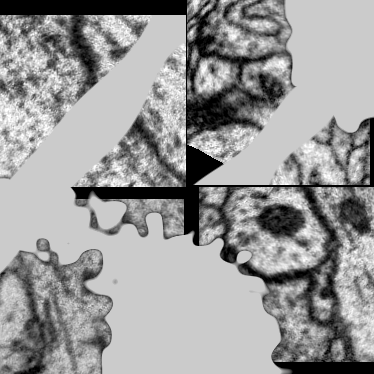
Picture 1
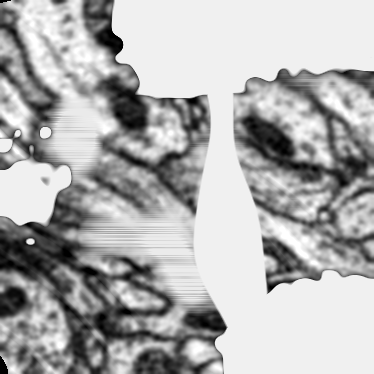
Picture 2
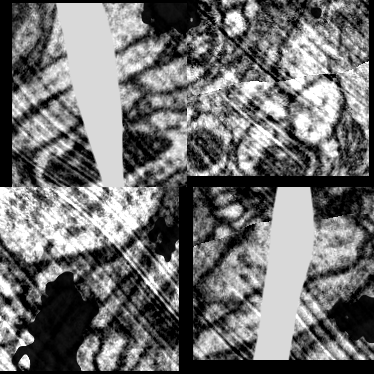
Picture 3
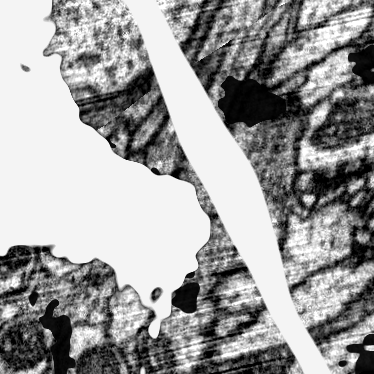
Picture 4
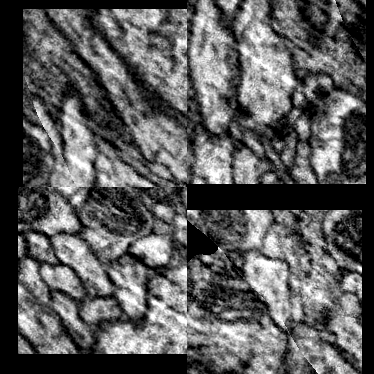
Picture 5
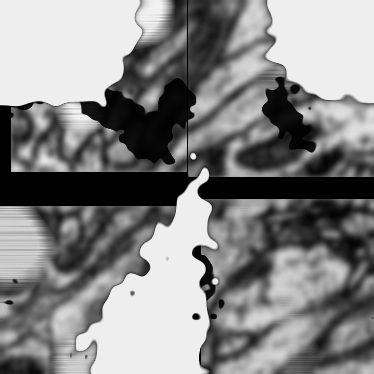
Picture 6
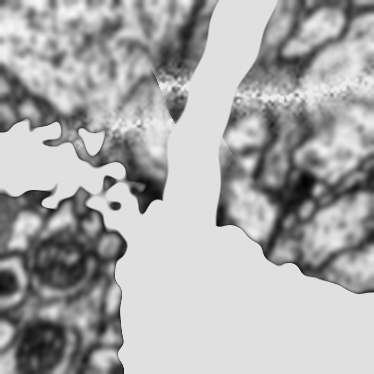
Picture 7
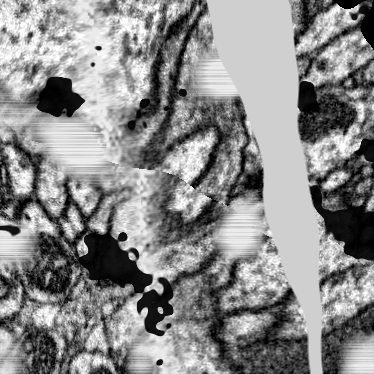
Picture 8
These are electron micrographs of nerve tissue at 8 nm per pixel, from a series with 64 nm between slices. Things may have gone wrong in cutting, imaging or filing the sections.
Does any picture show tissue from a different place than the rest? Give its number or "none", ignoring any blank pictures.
1

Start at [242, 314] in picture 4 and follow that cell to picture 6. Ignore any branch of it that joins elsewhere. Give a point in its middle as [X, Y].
[229, 345]

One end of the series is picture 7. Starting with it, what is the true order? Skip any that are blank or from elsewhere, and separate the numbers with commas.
7, 8, 5, 4, 3, 6, 2

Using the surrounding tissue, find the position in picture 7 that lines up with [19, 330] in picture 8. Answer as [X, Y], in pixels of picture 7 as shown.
[17, 324]

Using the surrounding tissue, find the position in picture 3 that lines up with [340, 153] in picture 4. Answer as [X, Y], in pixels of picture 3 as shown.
[91, 184]

